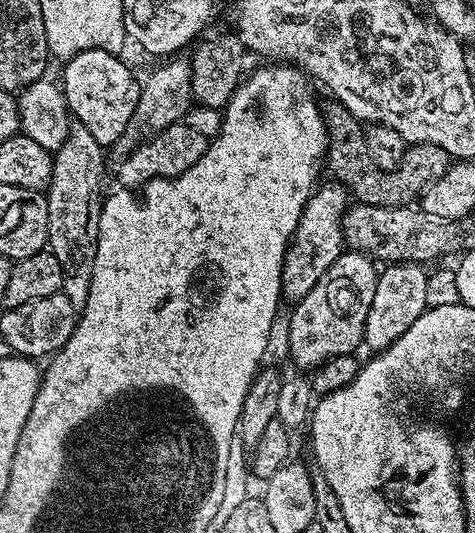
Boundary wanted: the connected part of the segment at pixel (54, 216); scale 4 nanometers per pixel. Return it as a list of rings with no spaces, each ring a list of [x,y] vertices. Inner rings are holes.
[[[72,122],[69,133],[65,137],[65,141],[61,145],[61,149],[57,149],[53,153],[53,173],[51,179],[47,182],[45,194],[47,196],[47,208],[49,209],[49,237],[47,238],[47,247],[53,253],[53,257],[57,257],[57,261],[61,261],[61,269],[63,270],[63,289],[62,293],[72,302],[75,308],[82,309],[85,301],[89,297],[89,281],[93,277],[93,261],[97,257],[97,233],[99,232],[99,214],[103,208],[105,198],[105,190],[103,191],[103,155],[105,149],[94,139],[93,133],[89,133],[89,129],[85,129],[85,125]]]

